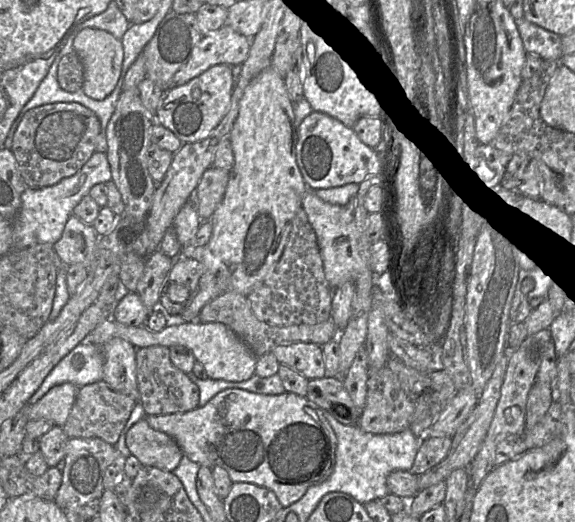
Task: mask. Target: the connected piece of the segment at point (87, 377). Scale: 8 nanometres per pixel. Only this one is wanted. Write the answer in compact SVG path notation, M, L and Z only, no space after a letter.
M88 342L78 344L51 370L27 404L36 403L56 385L72 383L80 388L101 381L103 365L101 346Z

